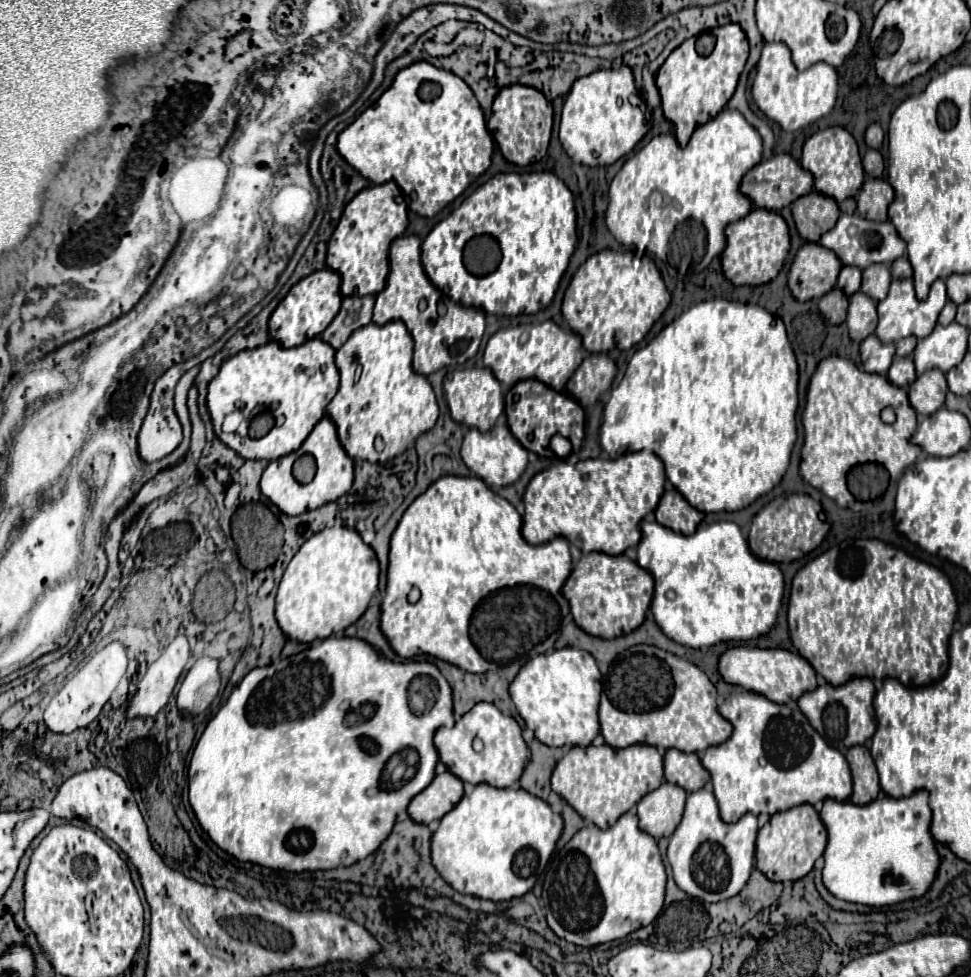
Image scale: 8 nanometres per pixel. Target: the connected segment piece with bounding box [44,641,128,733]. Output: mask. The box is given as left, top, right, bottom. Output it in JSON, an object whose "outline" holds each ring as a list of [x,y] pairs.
{"outline":[[[112,641],[102,651],[98,651],[48,703],[46,713],[44,713],[44,721],[46,721],[48,729],[54,733],[72,733],[72,731],[92,723],[98,717],[98,713],[102,711],[104,703],[114,693],[118,681],[126,673],[126,667],[128,667],[128,657],[126,657],[122,643]]]}

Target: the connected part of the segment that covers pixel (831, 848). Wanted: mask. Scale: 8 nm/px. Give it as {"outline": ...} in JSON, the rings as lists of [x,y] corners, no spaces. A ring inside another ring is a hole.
{"outline":[[[926,791],[902,799],[884,795],[868,805],[826,799],[820,819],[828,831],[822,883],[836,899],[886,907],[916,899],[916,883],[918,889],[926,889],[928,893],[940,867],[940,855],[930,833],[932,811]]]}

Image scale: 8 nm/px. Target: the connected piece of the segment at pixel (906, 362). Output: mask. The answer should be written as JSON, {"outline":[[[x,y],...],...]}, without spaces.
{"outline":[[[902,357],[902,359],[894,359],[890,371],[888,371],[888,379],[890,383],[908,389],[912,385],[912,381],[916,379],[916,371],[914,371],[914,361],[912,357]]]}

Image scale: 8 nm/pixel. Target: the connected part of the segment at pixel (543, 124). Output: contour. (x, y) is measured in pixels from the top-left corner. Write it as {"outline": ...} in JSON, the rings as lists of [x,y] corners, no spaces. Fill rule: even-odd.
{"outline":[[[526,85],[504,87],[494,99],[488,129],[510,163],[528,165],[530,161],[538,161],[546,155],[552,133],[552,105],[538,89]]]}

